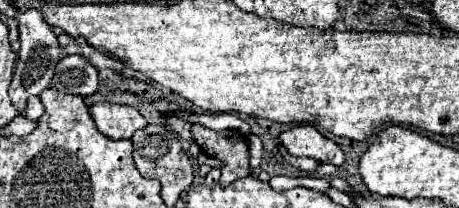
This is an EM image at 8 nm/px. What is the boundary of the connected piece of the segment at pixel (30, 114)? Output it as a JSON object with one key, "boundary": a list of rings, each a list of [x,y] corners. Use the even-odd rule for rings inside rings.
{"boundary":[[[29,96],[27,98],[27,108],[23,112],[19,112],[23,118],[29,118],[29,120],[39,120],[41,114],[43,114],[43,104],[39,100],[39,96]]]}

